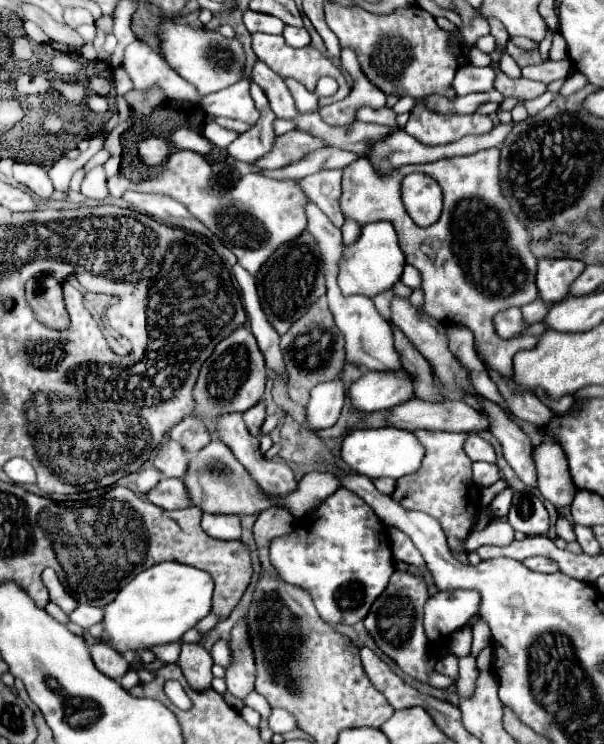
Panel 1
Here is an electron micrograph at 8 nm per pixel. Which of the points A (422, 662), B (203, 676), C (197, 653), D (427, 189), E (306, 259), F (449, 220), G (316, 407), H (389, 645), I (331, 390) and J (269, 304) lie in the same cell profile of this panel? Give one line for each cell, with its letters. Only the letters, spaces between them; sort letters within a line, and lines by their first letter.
A H
B C
D
E J
F
G I

